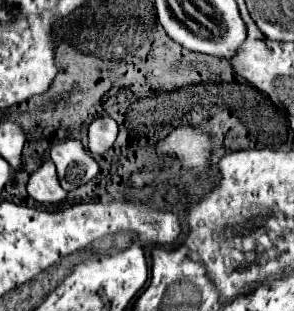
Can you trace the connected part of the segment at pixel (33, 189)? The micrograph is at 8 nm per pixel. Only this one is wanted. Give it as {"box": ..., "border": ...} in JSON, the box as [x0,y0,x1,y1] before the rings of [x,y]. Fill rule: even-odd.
{"box":[27,160,67,202],"border":[[[45,160],[29,178],[27,184],[27,192],[33,200],[37,202],[61,202],[65,200],[67,192],[61,188],[57,172],[55,172],[55,164],[51,160]]]}

